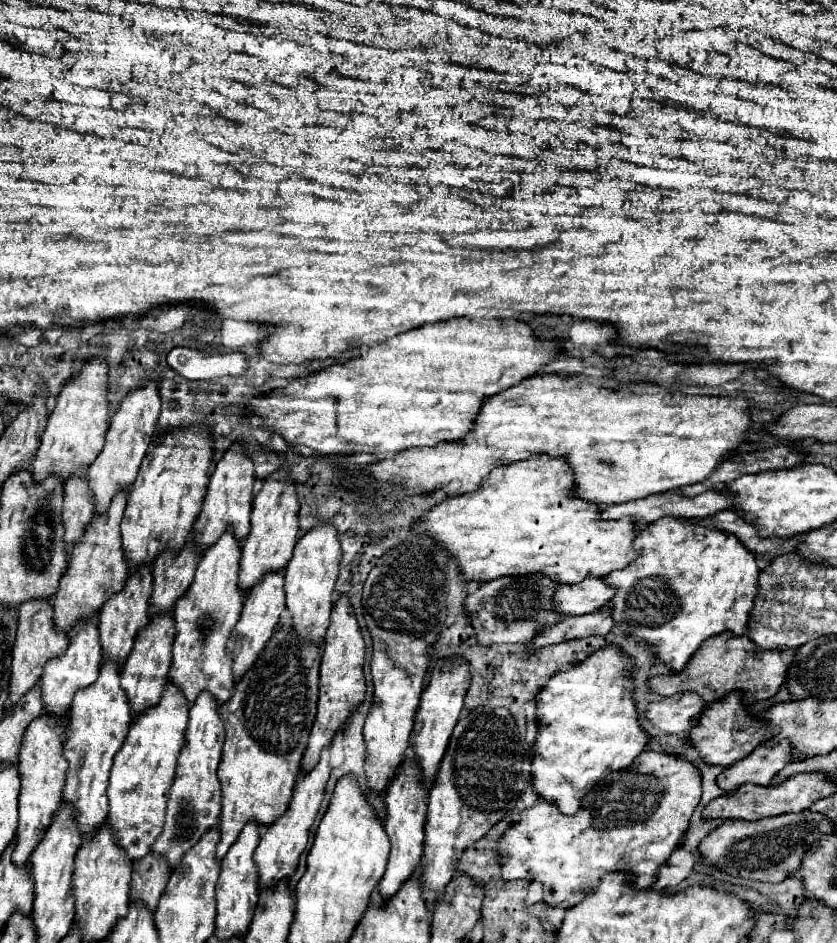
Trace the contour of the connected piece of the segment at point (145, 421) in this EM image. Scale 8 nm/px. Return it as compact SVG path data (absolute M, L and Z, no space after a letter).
M151 380L147 382L147 386L129 392L119 410L111 416L111 424L109 424L109 432L107 432L107 442L103 452L99 454L99 458L95 458L95 464L91 464L91 470L87 474L87 482L95 500L95 514L105 514L109 510L107 504L111 504L111 496L115 496L121 490L129 490L131 484L137 478L137 470L141 466L141 460L149 448L149 444L153 442L155 436L155 426L157 426L157 418L159 418L159 410L161 410L161 400L159 400L159 390L157 390L157 382Z

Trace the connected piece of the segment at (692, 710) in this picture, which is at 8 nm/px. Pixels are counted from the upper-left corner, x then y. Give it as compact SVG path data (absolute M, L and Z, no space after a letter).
M693 692L661 698L647 706L645 718L665 734L683 734L691 730L691 720L699 716L705 706Z

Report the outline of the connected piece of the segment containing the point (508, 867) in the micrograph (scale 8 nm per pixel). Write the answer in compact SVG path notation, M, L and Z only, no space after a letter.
M641 752L635 762L619 772L603 778L585 798L577 814L563 816L553 804L537 802L533 808L521 812L521 818L507 828L499 838L497 854L501 862L503 880L529 880L543 886L543 902L553 908L571 908L583 896L581 884L595 886L607 872L627 872L633 878L633 888L649 888L659 866L679 846L693 810L701 800L701 774L685 762L671 758L667 752Z

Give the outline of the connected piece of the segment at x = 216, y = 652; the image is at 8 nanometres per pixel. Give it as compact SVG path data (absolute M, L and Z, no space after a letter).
M231 532L221 536L215 546L211 546L195 572L195 580L187 594L177 602L173 610L175 620L175 642L173 642L173 660L169 670L169 680L185 694L189 702L207 690L213 694L217 704L225 704L233 694L233 672L231 672L231 656L227 656L225 644L233 626L237 624L243 608L243 594L237 586L239 576L239 560L241 548L235 544Z

